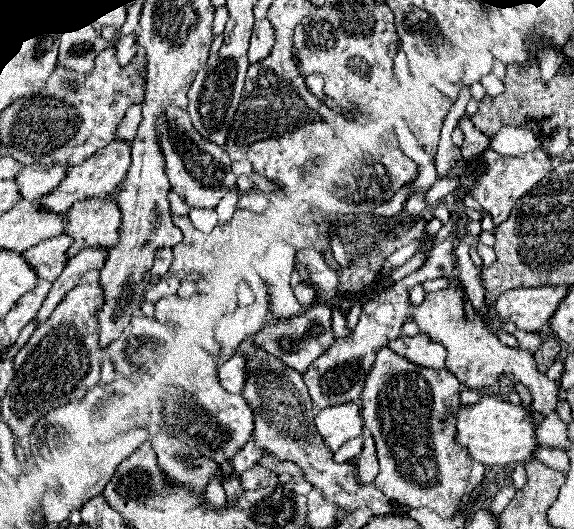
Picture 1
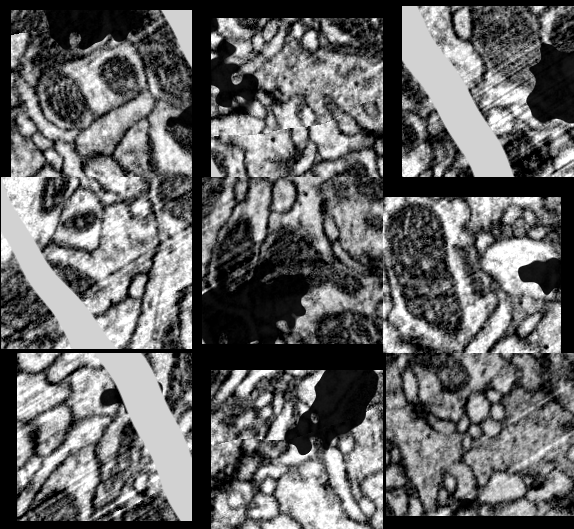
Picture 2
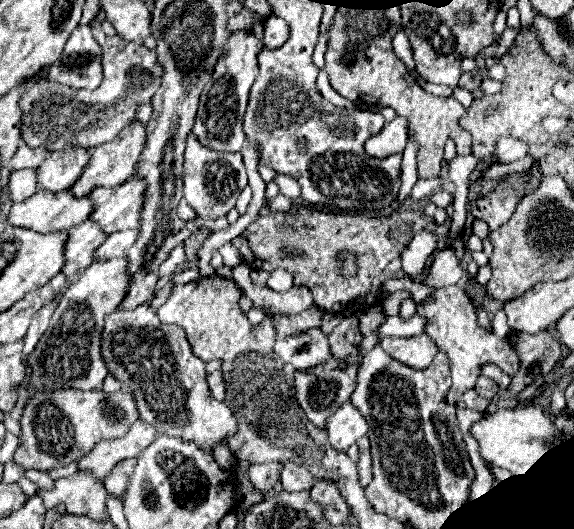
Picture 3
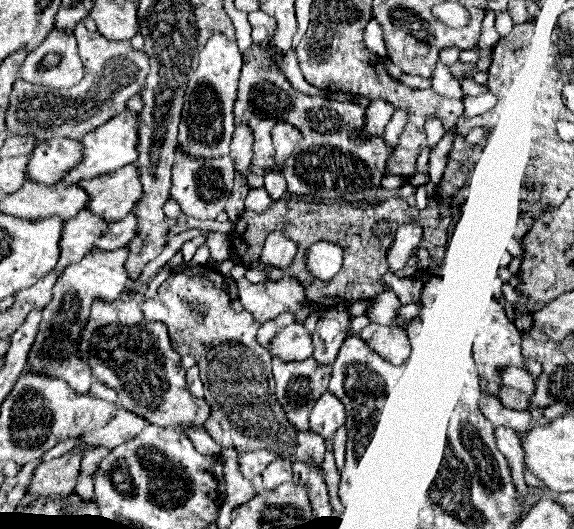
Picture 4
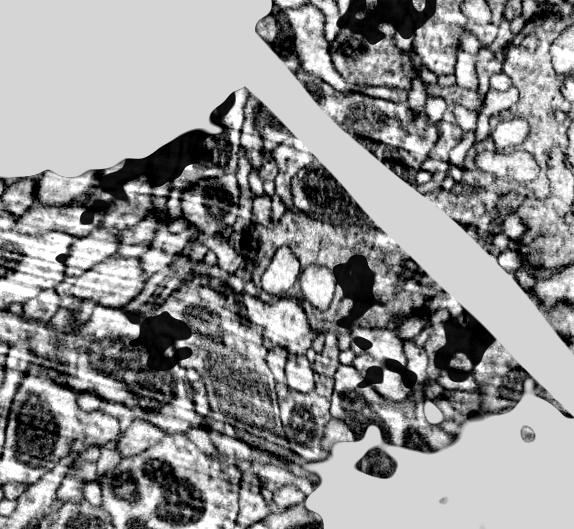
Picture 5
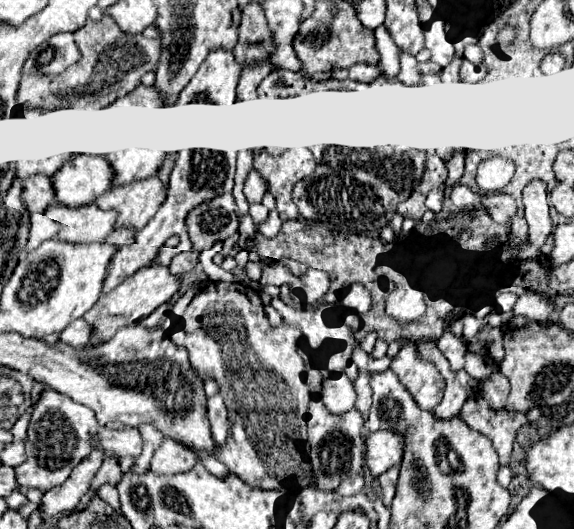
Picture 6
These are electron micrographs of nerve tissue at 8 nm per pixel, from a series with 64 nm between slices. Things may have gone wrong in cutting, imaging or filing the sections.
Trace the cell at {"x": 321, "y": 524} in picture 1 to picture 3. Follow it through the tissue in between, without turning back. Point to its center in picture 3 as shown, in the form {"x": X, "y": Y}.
{"x": 326, "y": 493}

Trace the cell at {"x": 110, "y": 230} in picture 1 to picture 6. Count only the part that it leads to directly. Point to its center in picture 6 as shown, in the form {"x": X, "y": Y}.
{"x": 139, "y": 201}

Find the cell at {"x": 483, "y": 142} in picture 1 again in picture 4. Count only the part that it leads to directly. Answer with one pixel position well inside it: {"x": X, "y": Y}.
{"x": 331, "y": 56}

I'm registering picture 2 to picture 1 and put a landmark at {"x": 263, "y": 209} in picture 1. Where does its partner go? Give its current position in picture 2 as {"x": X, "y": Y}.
{"x": 291, "y": 33}

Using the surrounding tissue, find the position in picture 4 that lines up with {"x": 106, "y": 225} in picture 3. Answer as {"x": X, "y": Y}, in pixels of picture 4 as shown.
{"x": 91, "y": 220}

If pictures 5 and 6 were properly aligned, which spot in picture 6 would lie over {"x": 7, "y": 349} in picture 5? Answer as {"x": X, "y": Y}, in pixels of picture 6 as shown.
{"x": 30, "y": 378}

